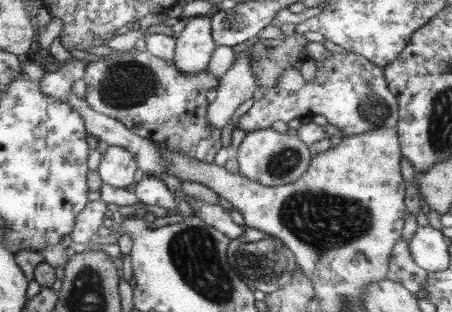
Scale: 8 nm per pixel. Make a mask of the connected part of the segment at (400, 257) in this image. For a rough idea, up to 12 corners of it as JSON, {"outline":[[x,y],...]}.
{"outline":[[398,240],[386,279],[417,294],[429,272]]}

